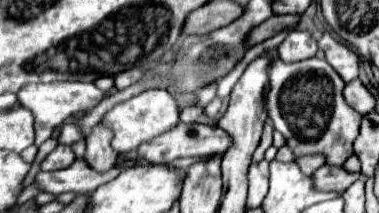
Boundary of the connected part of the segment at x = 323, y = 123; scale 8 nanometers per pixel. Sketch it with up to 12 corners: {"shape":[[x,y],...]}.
{"shape":[[320,58],[268,68],[266,110],[296,158],[352,156],[362,114]]}

